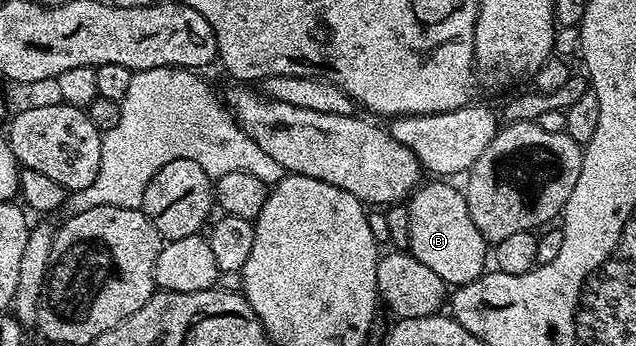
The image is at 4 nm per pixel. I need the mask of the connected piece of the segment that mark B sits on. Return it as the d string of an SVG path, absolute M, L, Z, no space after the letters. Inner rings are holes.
M448 181L425 182L412 192L406 206L409 213L409 245L410 254L422 265L427 265L433 273L442 277L445 285L459 285L474 281L483 275L490 263L490 244L482 237L478 225L474 225L474 217L470 217L468 197L463 190L451 187Z

